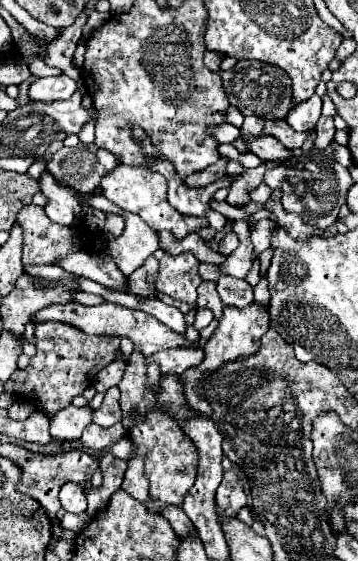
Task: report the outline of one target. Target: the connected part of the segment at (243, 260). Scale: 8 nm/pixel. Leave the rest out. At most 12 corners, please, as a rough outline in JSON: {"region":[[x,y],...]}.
{"region":[[229,219],[239,246],[221,271],[245,279],[253,264],[253,244],[243,219]]}

